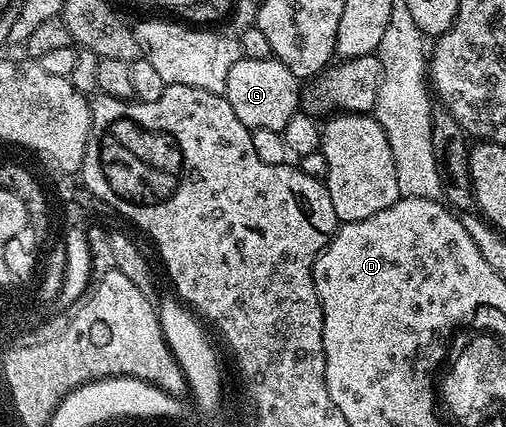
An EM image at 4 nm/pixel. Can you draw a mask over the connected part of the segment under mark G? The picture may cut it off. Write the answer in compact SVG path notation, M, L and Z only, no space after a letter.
M274 57L265 61L238 59L229 69L225 98L233 105L233 113L237 113L237 121L241 121L252 132L275 131L281 133L285 125L289 125L289 117L293 117L301 107L300 80L295 78L279 59Z

